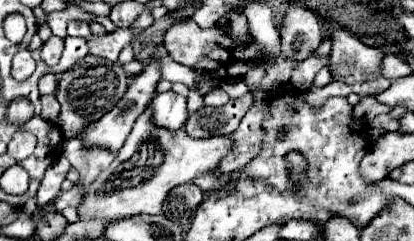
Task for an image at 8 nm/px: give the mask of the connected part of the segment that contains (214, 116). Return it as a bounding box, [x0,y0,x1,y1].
[185,93,253,139]

